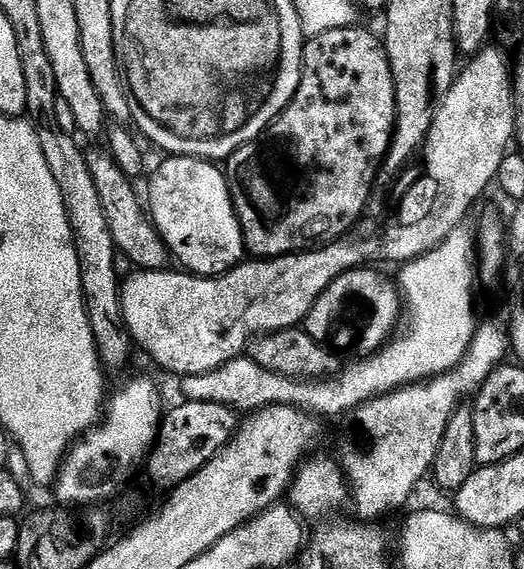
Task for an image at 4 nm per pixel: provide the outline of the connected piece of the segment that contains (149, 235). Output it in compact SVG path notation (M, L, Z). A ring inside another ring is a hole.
M104 150L104 152L101 151L99 153L89 154L87 160L85 160L85 166L94 183L98 200L101 203L102 213L105 215L106 227L110 231L111 239L115 243L116 250L122 256L124 254L127 260L135 264L133 265L135 267L142 267L145 269L160 268L164 264L162 263L162 255L165 255L162 242L160 241L158 232L154 228L154 224L151 223L150 218L146 215L144 208L143 211L141 209L141 205L136 195L133 193L130 178L120 170L116 162L114 162L112 154L106 150Z

